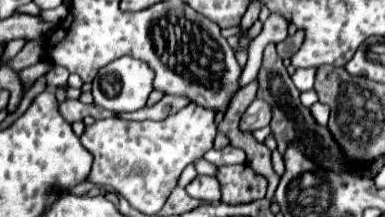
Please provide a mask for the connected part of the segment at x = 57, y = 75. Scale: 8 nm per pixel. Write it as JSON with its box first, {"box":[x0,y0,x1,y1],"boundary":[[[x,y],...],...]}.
{"box":[47,65,69,89],"boundary":[[[55,65],[55,67],[47,73],[47,85],[49,85],[51,89],[61,87],[61,85],[65,85],[65,83],[67,83],[67,77],[69,77],[69,71],[67,71],[65,67]]]}

